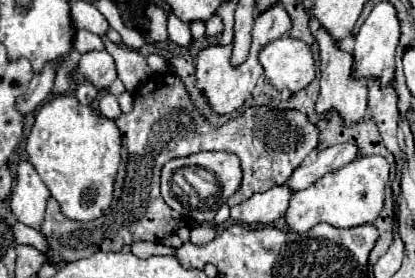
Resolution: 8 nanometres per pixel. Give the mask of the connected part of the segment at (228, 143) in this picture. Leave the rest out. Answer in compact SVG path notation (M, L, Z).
M175 73L151 75L145 85L135 91L133 111L115 119L123 133L121 165L115 179L113 205L97 221L69 221L57 201L51 197L47 203L41 233L47 237L51 261L65 259L77 261L91 257L97 251L121 251L137 241L161 241L185 225L181 213L169 209L159 195L159 173L165 161L185 157L199 151L227 151L241 159L243 181L239 191L229 197L229 205L249 199L257 191L267 191L273 185L285 183L301 161L317 149L319 129L301 111L247 107L239 117L227 121L223 127L213 127L203 113L195 107L185 83Z

